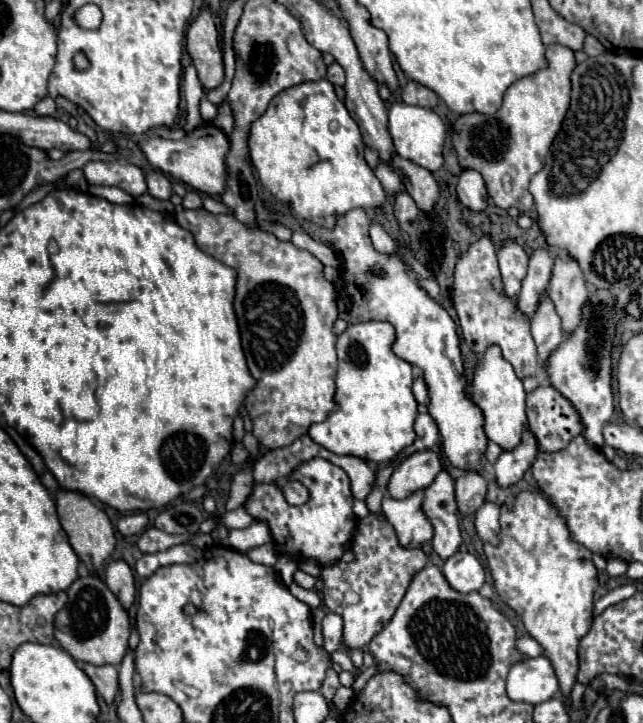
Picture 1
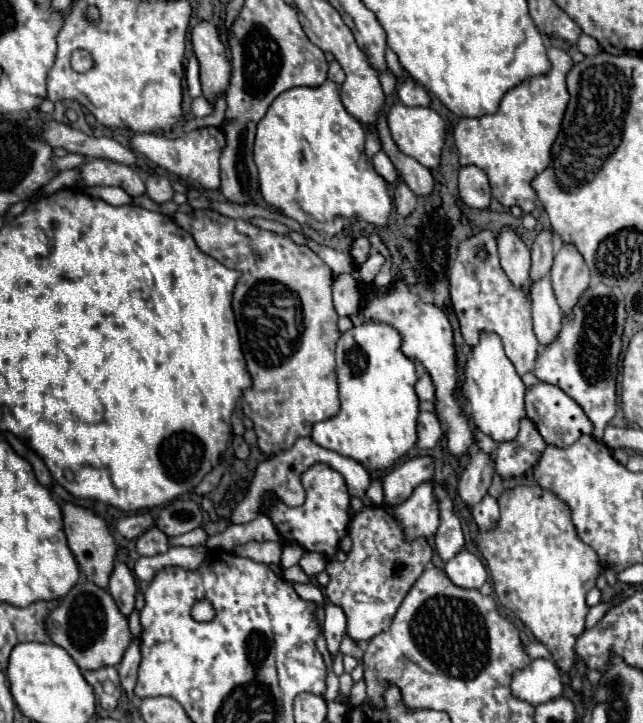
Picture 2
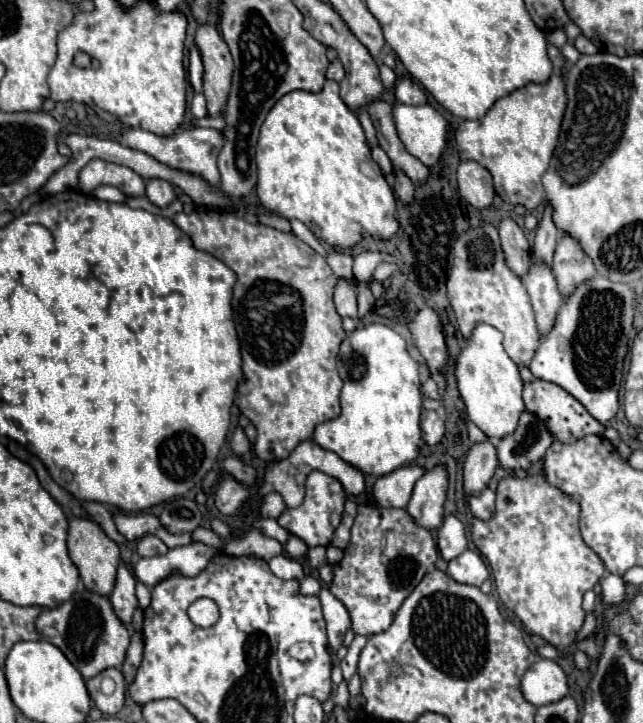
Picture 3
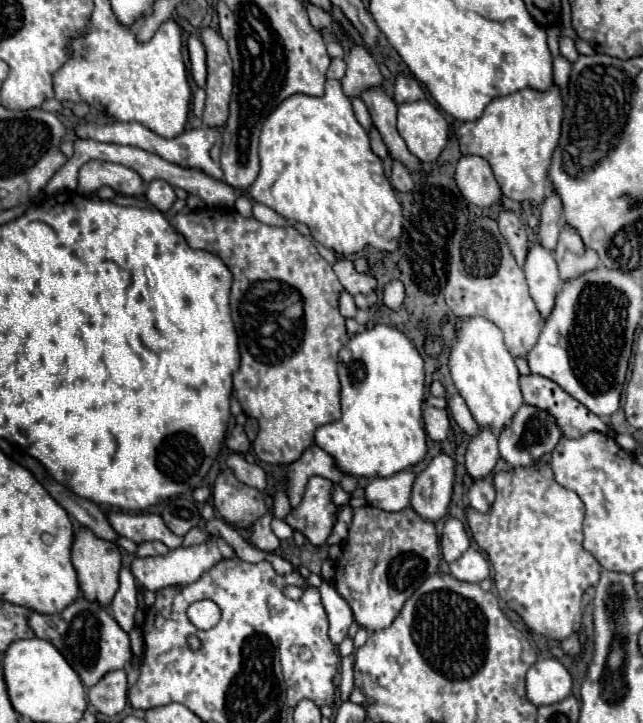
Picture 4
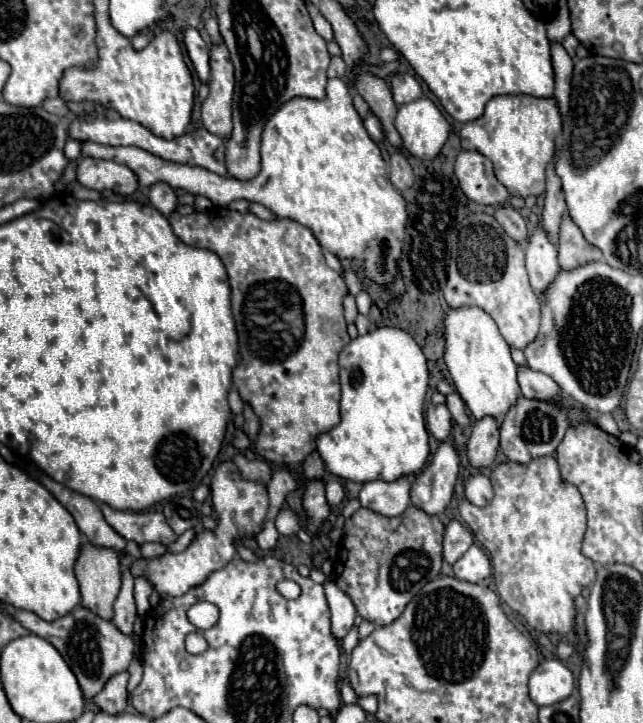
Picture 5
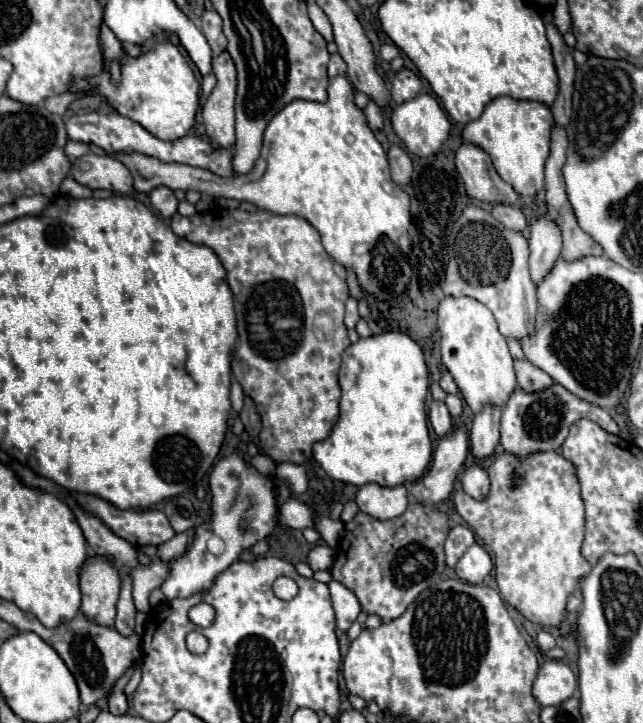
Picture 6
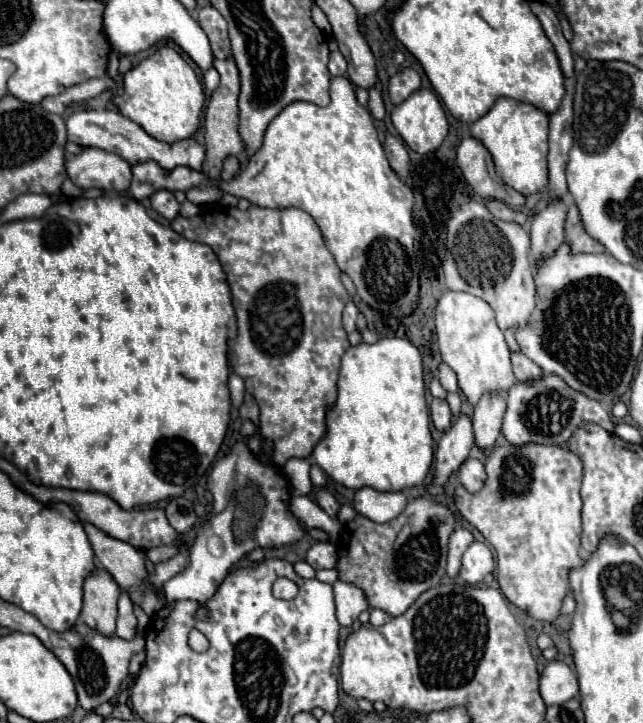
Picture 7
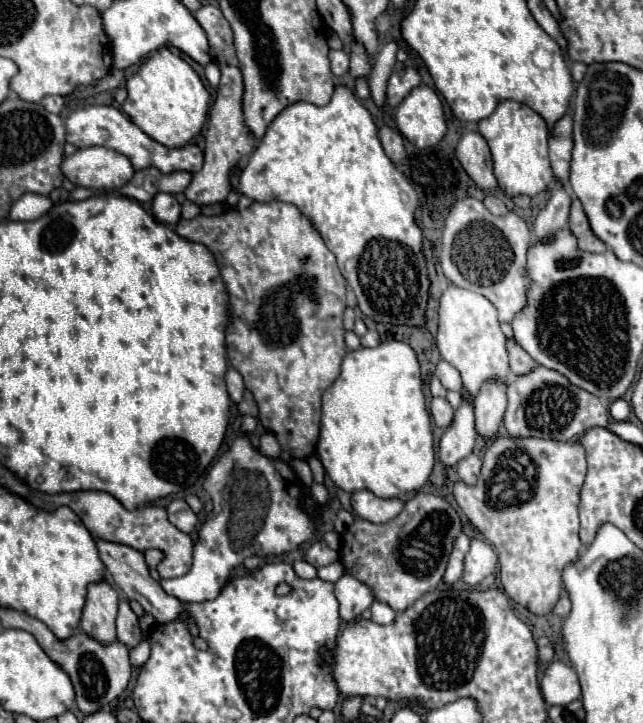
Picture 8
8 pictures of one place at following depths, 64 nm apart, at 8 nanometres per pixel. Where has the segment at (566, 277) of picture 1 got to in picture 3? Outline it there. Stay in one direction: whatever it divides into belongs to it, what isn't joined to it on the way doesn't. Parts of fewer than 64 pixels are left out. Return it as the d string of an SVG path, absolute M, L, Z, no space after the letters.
M564 234L554 254L552 272L558 282L558 292L564 298L576 290L576 284L584 284L584 280L590 280L596 270L592 260L578 246L578 242Z

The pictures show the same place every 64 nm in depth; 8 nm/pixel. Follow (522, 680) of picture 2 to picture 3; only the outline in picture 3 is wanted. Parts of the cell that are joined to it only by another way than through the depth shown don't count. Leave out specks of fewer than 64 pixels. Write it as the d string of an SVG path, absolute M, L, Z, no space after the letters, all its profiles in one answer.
M542 658L534 662L522 676L520 692L524 692L524 698L534 706L556 702L568 692L566 674L554 660Z

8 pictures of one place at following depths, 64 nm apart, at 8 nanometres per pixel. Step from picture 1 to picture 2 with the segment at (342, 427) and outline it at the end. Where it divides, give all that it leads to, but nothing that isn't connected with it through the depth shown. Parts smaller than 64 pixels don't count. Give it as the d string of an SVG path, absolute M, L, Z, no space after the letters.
M364 322L344 332L336 344L336 374L340 390L340 412L312 428L312 440L322 448L354 458L368 470L388 470L416 444L418 396L414 392L414 362L400 352L400 334L382 322Z

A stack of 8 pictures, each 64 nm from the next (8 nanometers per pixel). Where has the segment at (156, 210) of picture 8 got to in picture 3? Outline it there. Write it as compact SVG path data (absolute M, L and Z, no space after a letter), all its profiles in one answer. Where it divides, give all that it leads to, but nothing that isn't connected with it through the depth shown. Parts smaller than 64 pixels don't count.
M162 178L146 180L146 196L152 204L156 204L160 208L168 206L176 198L172 184L168 180L162 180Z

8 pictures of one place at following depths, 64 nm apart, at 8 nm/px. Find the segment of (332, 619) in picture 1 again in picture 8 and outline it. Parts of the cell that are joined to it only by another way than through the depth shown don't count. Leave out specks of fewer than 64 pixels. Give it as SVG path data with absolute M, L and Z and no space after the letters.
M344 574L334 584L334 594L336 594L338 602L340 602L342 622L356 620L374 602L370 588L366 584L362 584L362 582L358 582L356 578L348 576L348 574Z

